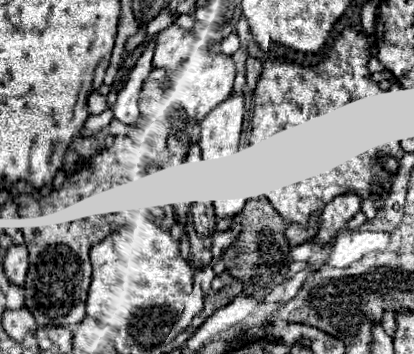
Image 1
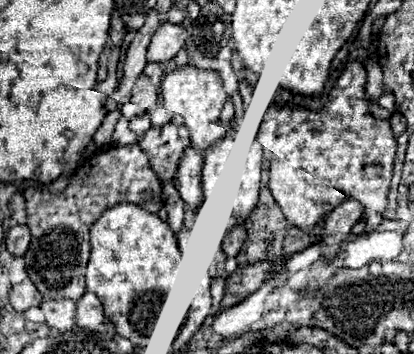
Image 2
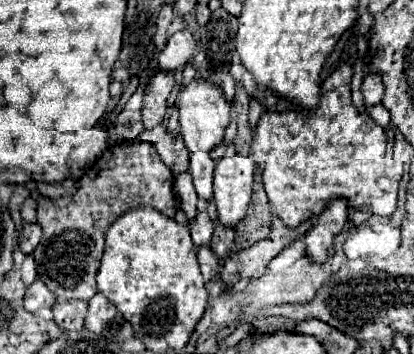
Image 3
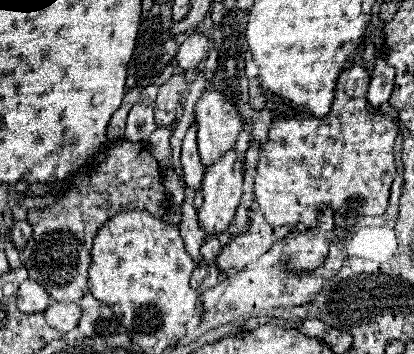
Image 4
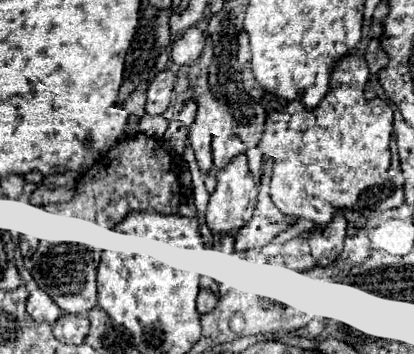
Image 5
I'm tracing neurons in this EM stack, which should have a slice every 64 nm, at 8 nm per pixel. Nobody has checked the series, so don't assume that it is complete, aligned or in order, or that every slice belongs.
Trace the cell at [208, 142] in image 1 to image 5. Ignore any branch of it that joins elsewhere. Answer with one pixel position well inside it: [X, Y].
[224, 214]

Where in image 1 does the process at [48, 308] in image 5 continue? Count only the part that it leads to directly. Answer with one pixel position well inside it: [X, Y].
[17, 325]

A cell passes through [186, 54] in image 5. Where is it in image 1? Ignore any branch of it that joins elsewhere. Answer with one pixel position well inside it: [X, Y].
[172, 46]

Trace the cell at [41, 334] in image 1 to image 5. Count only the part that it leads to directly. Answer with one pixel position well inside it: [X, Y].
[72, 330]

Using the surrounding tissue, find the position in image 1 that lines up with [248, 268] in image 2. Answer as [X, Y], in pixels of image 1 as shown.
[239, 264]

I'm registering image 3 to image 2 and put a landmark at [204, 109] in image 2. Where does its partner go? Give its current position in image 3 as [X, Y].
[210, 116]

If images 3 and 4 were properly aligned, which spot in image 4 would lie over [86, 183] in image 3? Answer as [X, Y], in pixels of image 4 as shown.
[76, 183]

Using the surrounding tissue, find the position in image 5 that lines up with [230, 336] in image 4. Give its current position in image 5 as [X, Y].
[236, 352]

